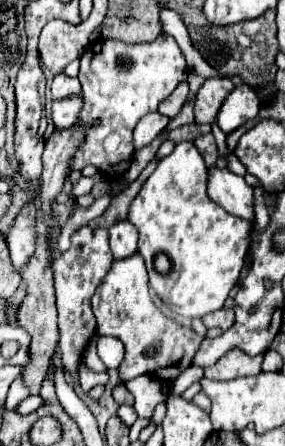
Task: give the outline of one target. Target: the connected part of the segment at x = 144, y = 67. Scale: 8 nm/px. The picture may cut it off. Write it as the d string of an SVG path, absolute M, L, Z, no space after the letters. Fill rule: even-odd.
M160 32L154 42L146 44L124 44L120 40L100 38L88 46L80 62L82 66L78 78L84 90L84 110L80 112L78 122L96 122L96 126L88 130L84 144L76 152L72 170L80 170L92 164L104 174L118 176L128 170L134 154L134 126L142 116L156 112L158 102L186 80L188 68L180 48L176 46L176 40L164 32Z

